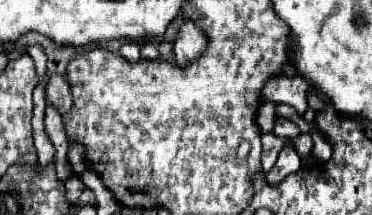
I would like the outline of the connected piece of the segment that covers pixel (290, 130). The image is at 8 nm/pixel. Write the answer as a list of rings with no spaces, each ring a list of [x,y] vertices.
[[[278,117],[276,119],[276,125],[274,125],[274,131],[272,131],[276,137],[298,137],[300,135],[300,129],[296,123],[284,119],[284,117]]]

